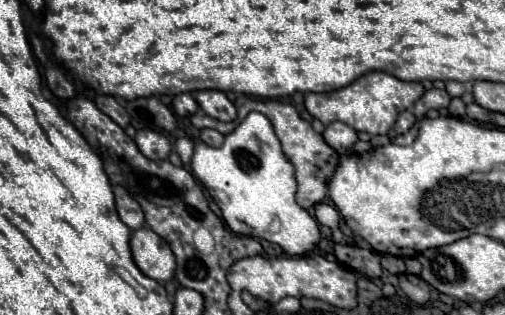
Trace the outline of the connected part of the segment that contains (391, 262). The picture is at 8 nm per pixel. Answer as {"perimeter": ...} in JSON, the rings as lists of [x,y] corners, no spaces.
{"perimeter":[[[382,255],[381,265],[392,274],[398,275],[406,272],[406,266],[402,257]]]}

